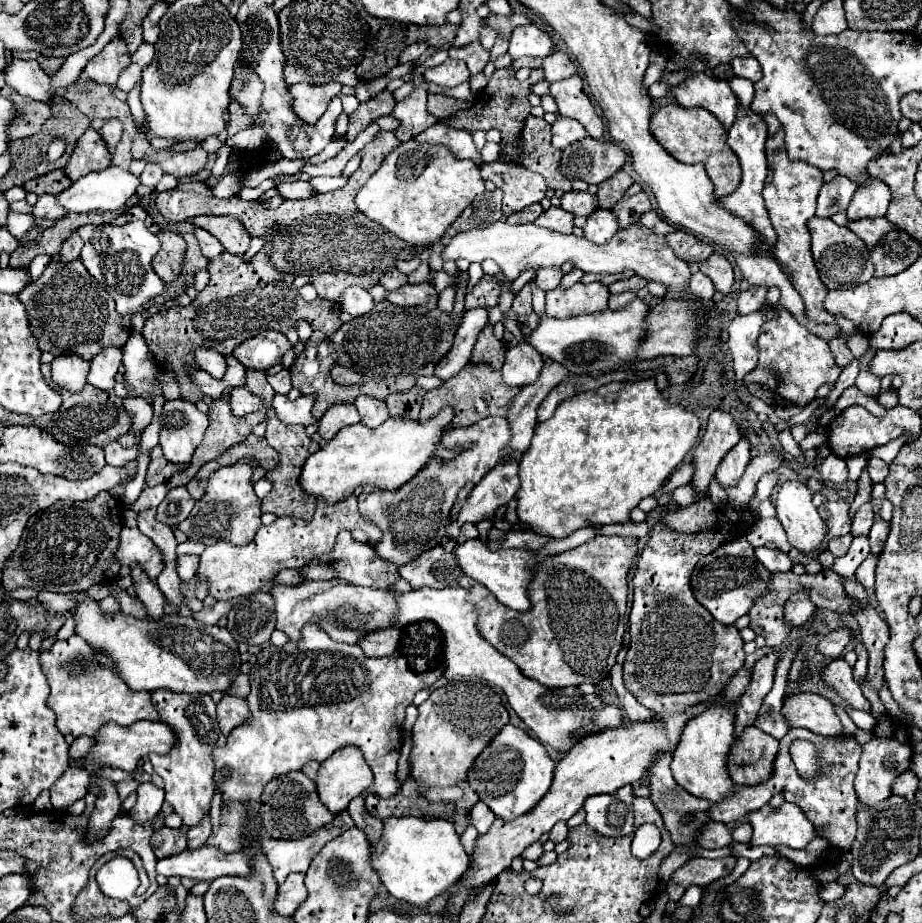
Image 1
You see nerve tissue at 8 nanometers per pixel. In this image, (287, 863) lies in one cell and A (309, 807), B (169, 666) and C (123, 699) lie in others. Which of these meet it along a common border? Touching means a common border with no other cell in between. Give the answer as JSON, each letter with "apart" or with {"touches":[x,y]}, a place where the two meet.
{"A":{"touches":[301,837]},"B":"apart","C":"apart"}

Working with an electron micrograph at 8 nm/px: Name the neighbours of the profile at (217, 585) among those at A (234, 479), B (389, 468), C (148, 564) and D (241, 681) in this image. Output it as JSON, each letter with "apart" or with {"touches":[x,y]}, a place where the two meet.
{"A":{"touches":[233,543]},"B":{"touches":[332,504]},"C":"apart","D":"apart"}

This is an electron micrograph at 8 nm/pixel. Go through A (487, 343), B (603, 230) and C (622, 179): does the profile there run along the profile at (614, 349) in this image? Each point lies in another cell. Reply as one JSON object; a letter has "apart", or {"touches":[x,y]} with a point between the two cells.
{"A":"apart","B":"apart","C":"apart"}

